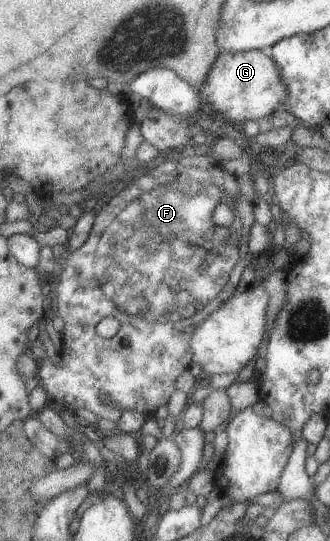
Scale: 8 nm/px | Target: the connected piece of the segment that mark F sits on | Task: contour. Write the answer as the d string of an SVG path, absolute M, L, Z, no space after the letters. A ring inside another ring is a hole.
M178 158L161 160L155 166L150 166L145 175L134 178L118 194L115 194L102 206L98 206L94 214L87 240L75 250L69 253L65 263L54 274L52 289L57 299L57 314L64 322L63 331L60 335L59 356L61 362L54 366L47 358L39 361L38 376L39 385L47 392L47 397L56 406L67 407L71 411L78 408L90 410L97 419L105 418L111 422L117 422L121 410L137 411L149 418L153 418L156 408L163 406L173 390L175 390L175 379L185 370L193 358L190 349L190 338L195 327L214 310L219 308L222 302L233 296L239 276L245 266L249 266L250 257L248 252L248 233L253 223L252 203L239 193L239 184L236 176L226 171L220 164L204 169L202 167L187 167L181 165ZM103 317L113 317L119 322L119 330L111 338L103 338L96 331L96 324ZM127 338L127 346L121 346L121 340ZM101 394L109 397L109 402L103 402L99 397Z

